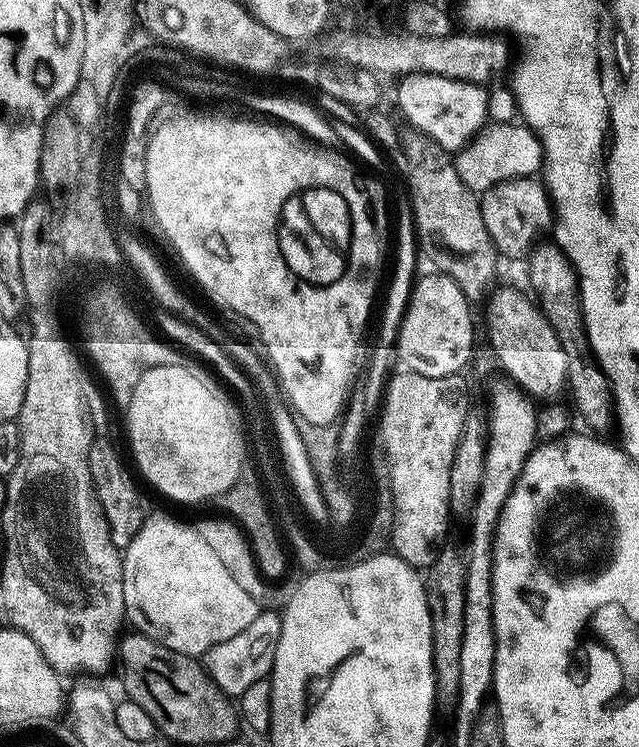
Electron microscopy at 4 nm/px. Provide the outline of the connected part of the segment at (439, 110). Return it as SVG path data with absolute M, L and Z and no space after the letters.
M418 73L403 77L395 85L394 92L400 103L400 112L412 123L411 127L448 154L467 147L489 119L488 92L481 85L470 81Z

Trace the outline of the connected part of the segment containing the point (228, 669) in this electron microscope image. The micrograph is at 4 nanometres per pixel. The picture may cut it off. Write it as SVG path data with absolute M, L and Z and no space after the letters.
M262 610L239 634L234 638L226 638L226 642L218 642L209 652L205 652L202 663L213 682L229 698L239 698L246 694L249 686L254 682L265 679L274 666L274 658L278 650L278 638L282 634L281 613Z

